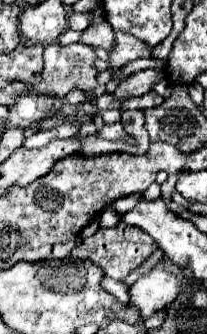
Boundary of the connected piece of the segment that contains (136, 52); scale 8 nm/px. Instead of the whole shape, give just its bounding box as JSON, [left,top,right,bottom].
[107,31,151,69]

